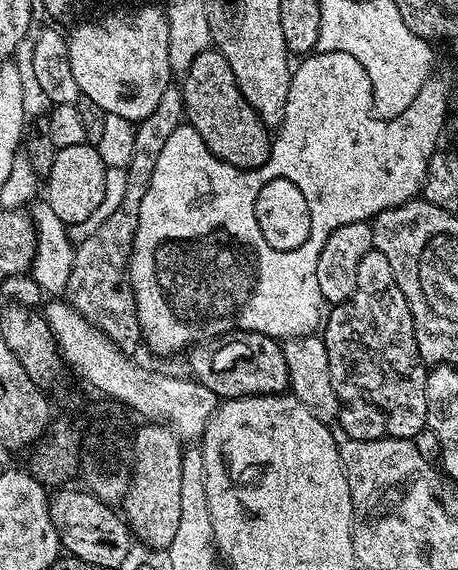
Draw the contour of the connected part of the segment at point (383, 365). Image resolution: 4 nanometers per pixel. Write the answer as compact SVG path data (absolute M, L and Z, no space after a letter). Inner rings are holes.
M371 248L365 259L361 259L361 264L357 266L357 287L353 295L326 314L321 336L329 355L329 379L339 400L337 425L347 432L350 440L372 441L382 437L415 439L419 432L427 429L425 387L429 369L417 351L409 303L401 287L397 287L397 279L393 279L389 259L385 259L381 251Z

